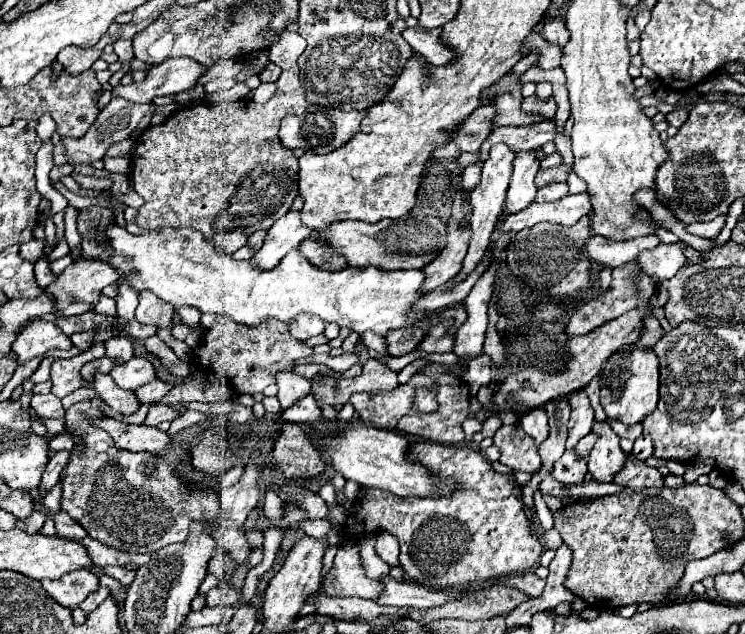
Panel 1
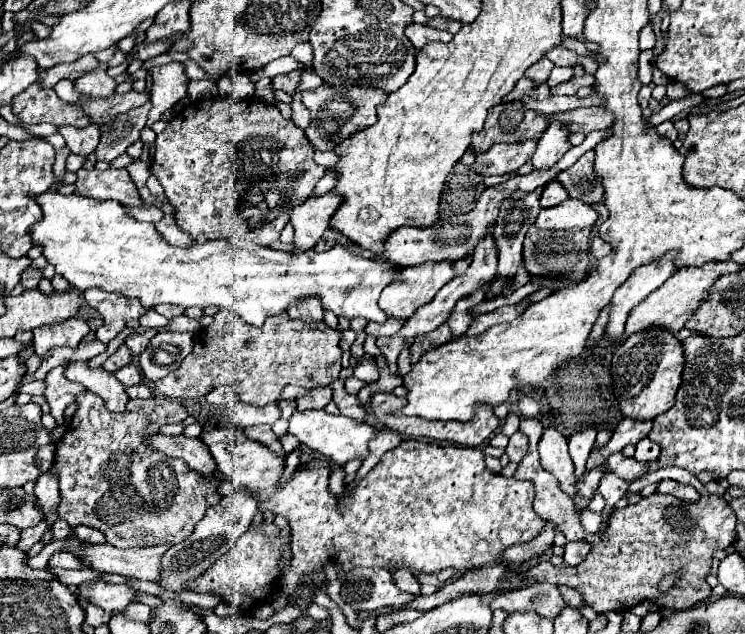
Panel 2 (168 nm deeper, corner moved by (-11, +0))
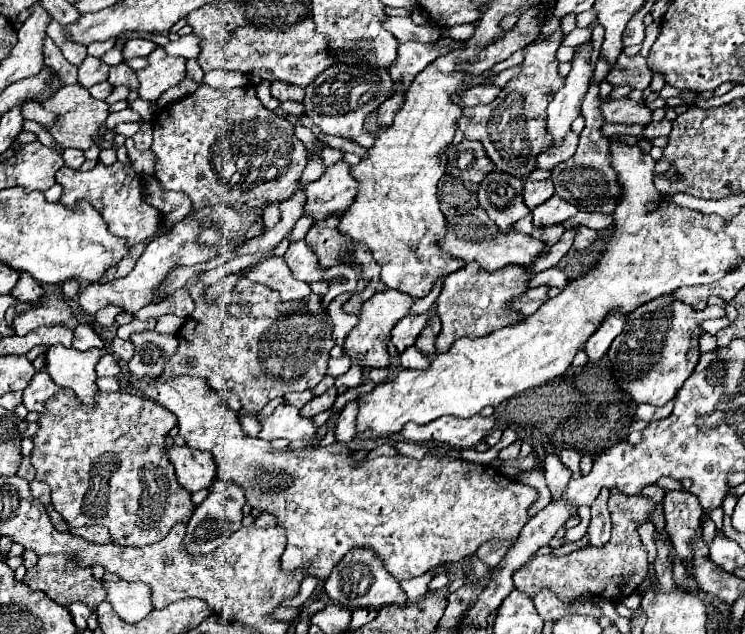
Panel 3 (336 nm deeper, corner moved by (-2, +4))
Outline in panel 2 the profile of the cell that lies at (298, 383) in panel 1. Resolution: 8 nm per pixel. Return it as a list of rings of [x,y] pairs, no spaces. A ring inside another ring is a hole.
[[[317,386],[311,388],[305,396],[297,396],[297,410],[321,410],[325,404],[331,402],[331,388],[329,386]]]

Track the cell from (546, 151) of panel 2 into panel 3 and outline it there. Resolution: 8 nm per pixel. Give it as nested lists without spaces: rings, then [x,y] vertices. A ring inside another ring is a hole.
[[[590,42],[578,46],[576,56],[572,60],[572,70],[564,78],[564,86],[554,94],[552,102],[548,104],[548,126],[550,134],[554,134],[554,146],[558,146],[564,140],[564,136],[570,132],[570,124],[580,114],[582,98],[592,78],[590,54],[592,54]]]

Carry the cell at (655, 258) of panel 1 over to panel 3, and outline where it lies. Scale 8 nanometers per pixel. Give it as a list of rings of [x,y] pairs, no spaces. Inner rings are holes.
[[[612,314],[606,322],[602,322],[602,326],[588,338],[584,352],[588,354],[588,362],[598,362],[610,348],[612,340],[622,332],[624,328],[624,320],[622,314]]]

